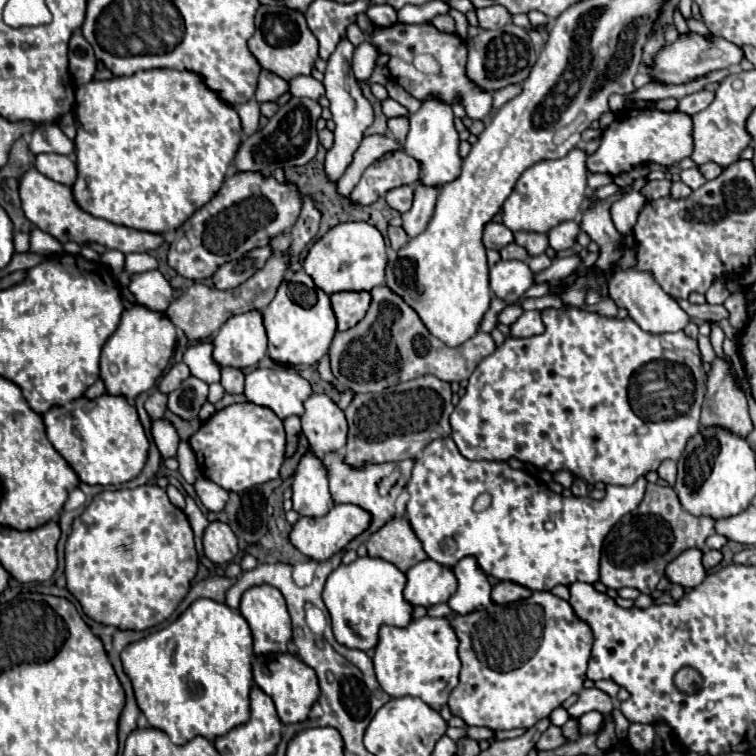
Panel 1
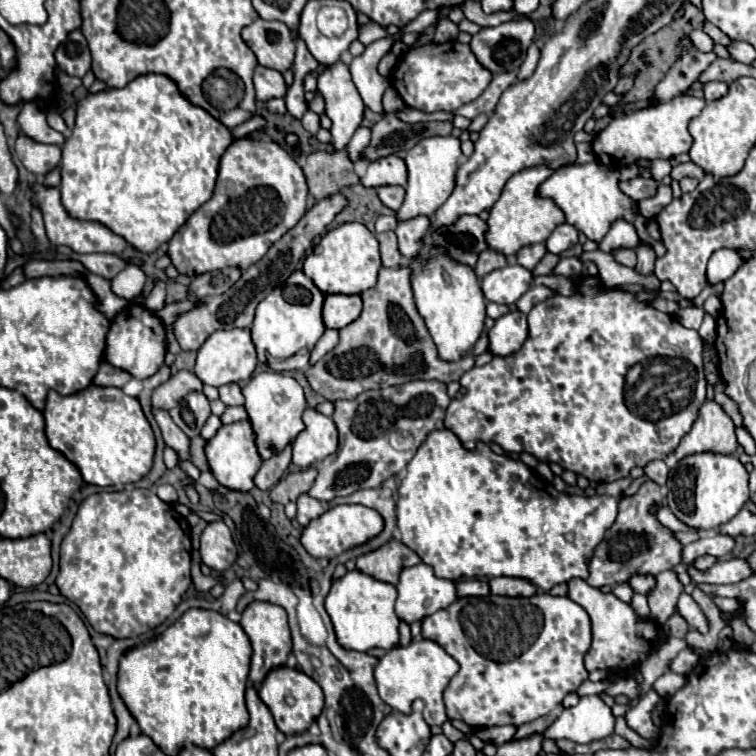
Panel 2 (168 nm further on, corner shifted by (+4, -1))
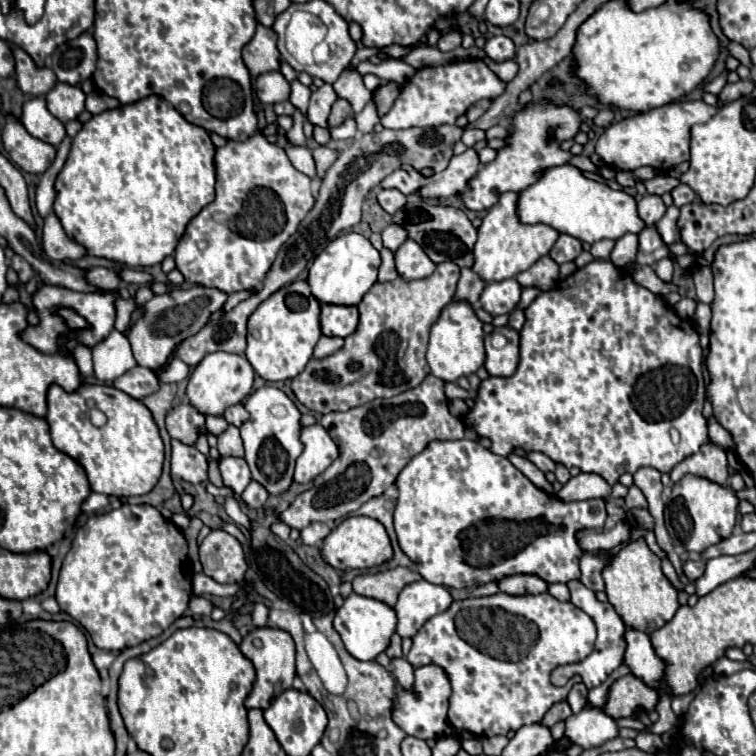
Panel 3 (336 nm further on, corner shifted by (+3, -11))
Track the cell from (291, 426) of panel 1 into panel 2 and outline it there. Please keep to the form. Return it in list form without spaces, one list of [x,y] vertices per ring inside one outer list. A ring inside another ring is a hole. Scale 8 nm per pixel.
[[[292,443],[286,445],[286,449],[282,449],[282,453],[276,453],[274,457],[270,457],[270,461],[262,463],[258,475],[254,477],[256,487],[260,487],[264,491],[272,489],[278,483],[278,479],[284,475],[284,471],[288,469],[290,461],[292,461]]]

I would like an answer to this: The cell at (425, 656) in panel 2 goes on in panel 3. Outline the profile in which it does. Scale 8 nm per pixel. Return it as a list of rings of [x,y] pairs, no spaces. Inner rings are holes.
[[[425,665],[415,669],[415,685],[411,691],[399,689],[397,691],[397,705],[393,711],[393,721],[411,737],[417,739],[441,739],[453,735],[453,727],[449,725],[447,719],[447,707],[449,707],[449,695],[451,695],[451,685],[441,667],[435,665]]]

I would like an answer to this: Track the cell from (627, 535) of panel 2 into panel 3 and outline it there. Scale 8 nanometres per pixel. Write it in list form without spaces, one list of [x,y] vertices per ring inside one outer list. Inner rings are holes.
[[[583,553],[581,559],[579,559],[579,565],[581,565],[579,581],[585,587],[589,587],[591,591],[603,591],[605,589],[603,577],[601,577],[601,569],[603,569],[607,557],[609,555],[589,555],[589,553]]]

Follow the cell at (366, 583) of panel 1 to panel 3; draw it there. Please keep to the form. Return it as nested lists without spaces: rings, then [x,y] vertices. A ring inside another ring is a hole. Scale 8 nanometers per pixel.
[[[351,593],[351,595],[345,599],[345,603],[341,605],[341,609],[335,613],[333,625],[335,625],[337,633],[341,635],[345,649],[347,649],[355,659],[371,661],[371,659],[375,659],[381,651],[387,649],[391,635],[395,633],[397,617],[395,617],[395,611],[393,611],[389,605],[385,605],[385,603],[377,601],[377,599],[369,599],[369,597]]]

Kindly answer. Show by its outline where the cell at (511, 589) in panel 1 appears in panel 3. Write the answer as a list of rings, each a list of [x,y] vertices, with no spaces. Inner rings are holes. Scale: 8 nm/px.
[[[509,575],[507,579],[499,581],[499,591],[511,595],[525,595],[525,593],[537,595],[537,593],[545,593],[547,587],[549,585],[537,575]]]

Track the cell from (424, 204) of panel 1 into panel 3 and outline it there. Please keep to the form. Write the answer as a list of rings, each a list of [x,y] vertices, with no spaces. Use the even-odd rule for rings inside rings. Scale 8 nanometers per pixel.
[[[407,239],[395,253],[395,265],[405,281],[425,279],[435,271],[435,263],[431,263],[425,251],[411,239]]]

